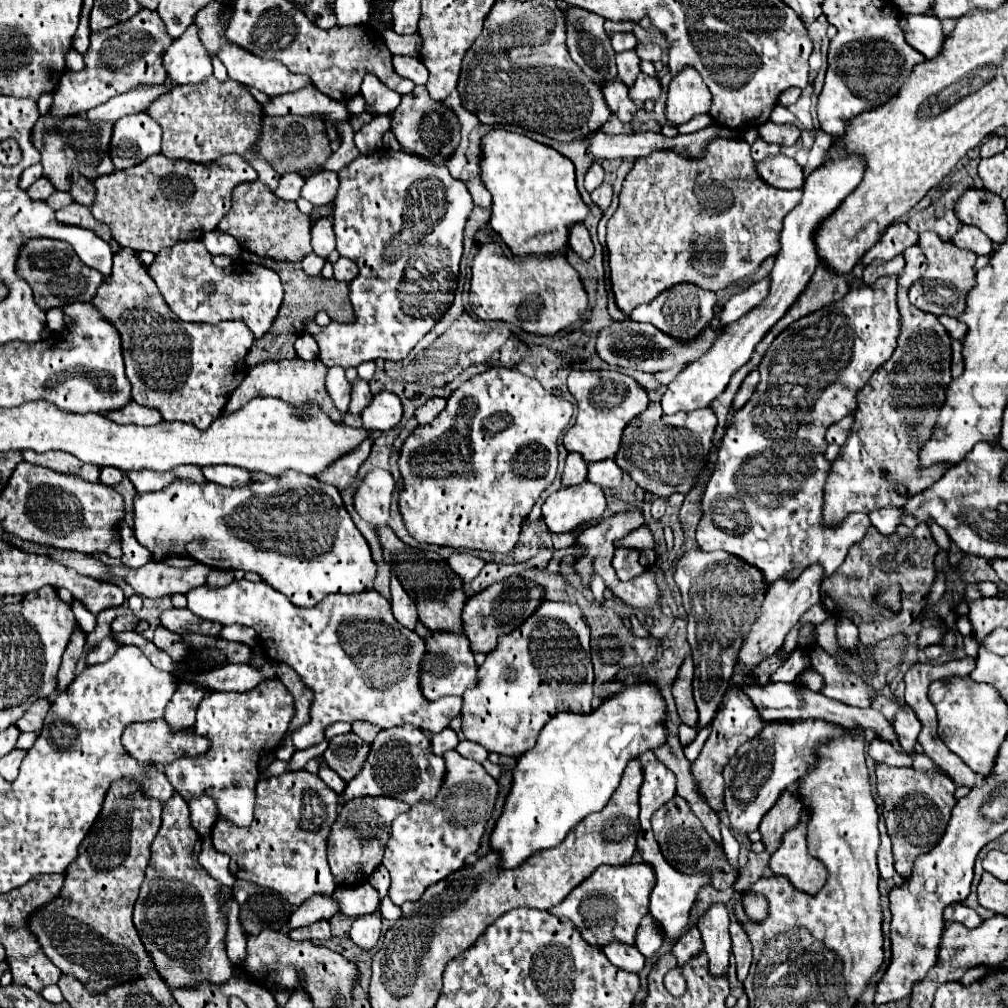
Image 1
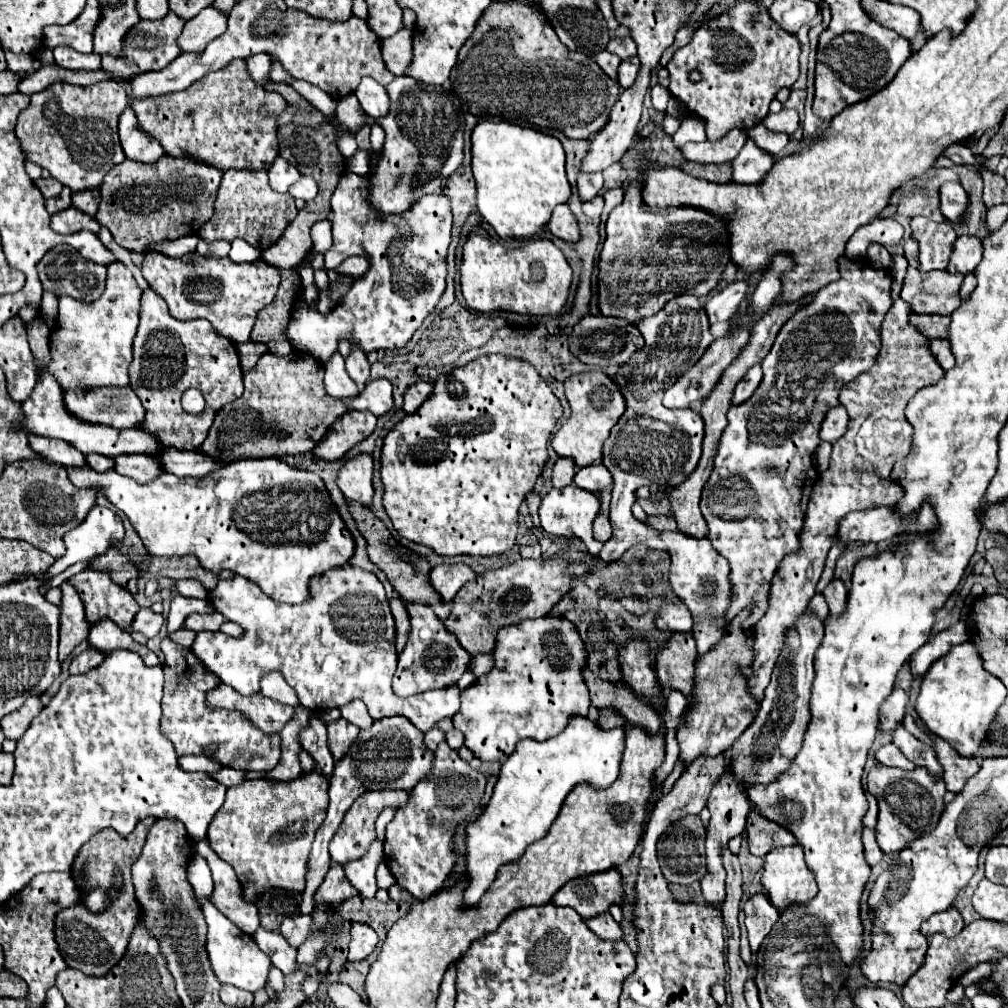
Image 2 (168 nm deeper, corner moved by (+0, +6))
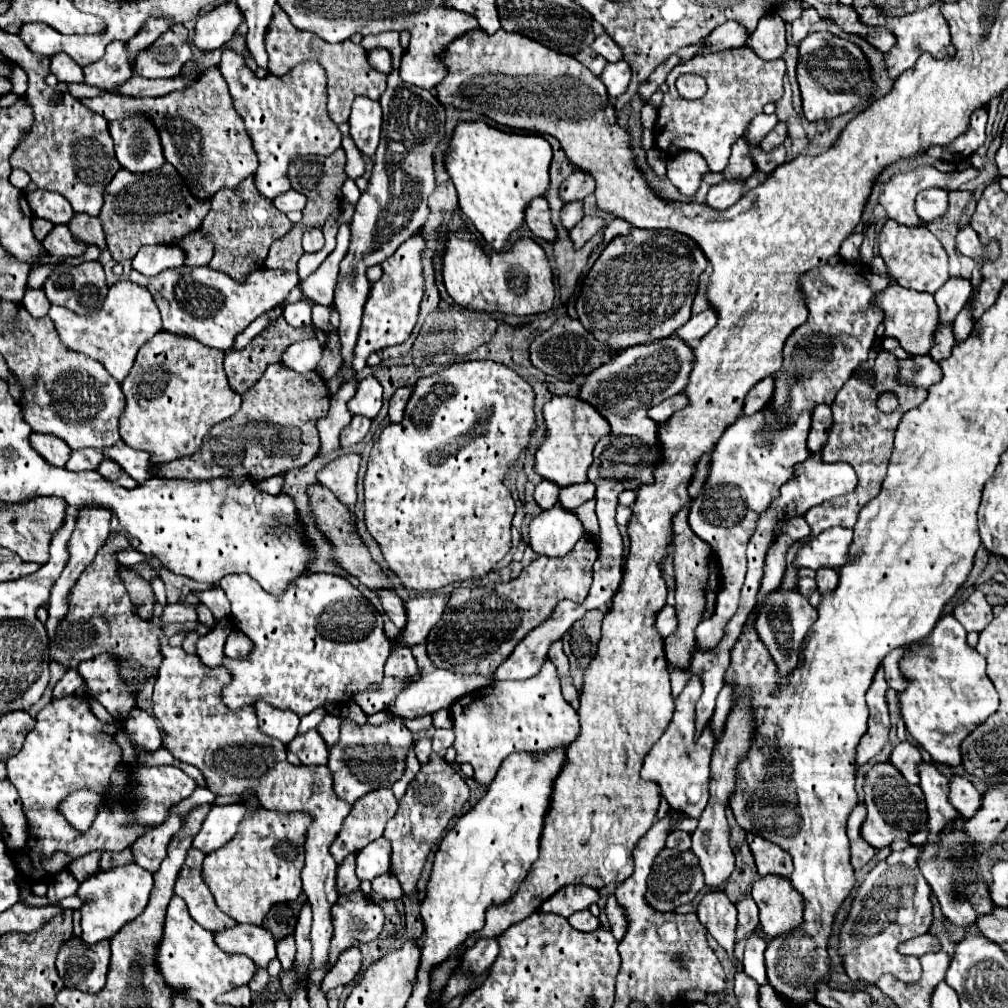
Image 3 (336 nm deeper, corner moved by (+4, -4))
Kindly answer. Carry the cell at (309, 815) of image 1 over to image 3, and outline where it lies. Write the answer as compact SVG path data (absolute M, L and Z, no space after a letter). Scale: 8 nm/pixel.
M258 807L244 815L234 839L204 859L202 875L218 907L238 923L260 925L274 903L298 899L302 893L300 871L304 867L304 843L310 823L310 815L302 811L282 813Z

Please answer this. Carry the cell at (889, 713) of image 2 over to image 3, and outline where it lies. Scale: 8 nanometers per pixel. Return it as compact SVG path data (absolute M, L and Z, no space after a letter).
M880 667L870 691L866 693L866 703L870 707L870 721L868 721L866 735L862 737L862 743L858 745L858 765L864 765L866 761L870 761L888 743L890 713L888 713L886 691L888 691L888 683L886 683L884 671Z

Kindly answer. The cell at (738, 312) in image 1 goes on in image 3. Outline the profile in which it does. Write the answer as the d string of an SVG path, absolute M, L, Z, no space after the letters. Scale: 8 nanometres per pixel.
M708 307L706 311L702 311L698 315L692 315L692 319L688 319L688 323L682 325L676 331L676 335L680 339L686 339L690 345L694 345L692 341L702 339L716 323L718 323L718 313L714 311L714 307Z

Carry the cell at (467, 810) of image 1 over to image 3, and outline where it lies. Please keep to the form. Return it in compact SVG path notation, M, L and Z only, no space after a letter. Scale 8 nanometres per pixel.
M432 753L428 765L424 763L418 775L410 781L408 791L400 801L398 813L390 819L384 831L384 837L392 843L392 851L394 851L390 857L390 871L400 881L402 891L406 895L412 895L416 891L422 867L434 843L438 843L444 837L450 821L462 811L468 797L470 797L470 789L462 779L462 775L456 773L452 765L446 763L444 757L440 757L438 753Z

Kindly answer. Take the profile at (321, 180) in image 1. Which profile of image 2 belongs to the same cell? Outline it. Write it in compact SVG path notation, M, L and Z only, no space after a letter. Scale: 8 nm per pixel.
M302 177L300 181L296 181L292 187L290 187L290 195L292 197L300 197L300 199L304 199L304 201L310 201L310 199L314 199L316 195L318 195L318 185L316 185L316 181L314 179L310 179L310 177Z

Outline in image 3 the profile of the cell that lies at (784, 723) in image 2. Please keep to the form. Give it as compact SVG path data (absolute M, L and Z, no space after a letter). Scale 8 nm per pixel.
M772 591L766 601L760 607L758 619L756 619L756 633L770 651L776 667L778 667L778 689L784 689L788 685L788 677L792 671L798 667L800 653L802 653L802 643L808 633L808 629L816 621L816 609L808 603L806 597L802 597L798 591L792 593L782 593L782 591Z

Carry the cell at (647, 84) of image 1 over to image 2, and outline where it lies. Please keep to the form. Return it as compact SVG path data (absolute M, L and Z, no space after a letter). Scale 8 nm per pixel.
M630 57L630 59L620 63L620 67L618 67L618 83L620 83L622 89L628 89L634 83L634 79L638 75L638 69L640 69L638 57Z

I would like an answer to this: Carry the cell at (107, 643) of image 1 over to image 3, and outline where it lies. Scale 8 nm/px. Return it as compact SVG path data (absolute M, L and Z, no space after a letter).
M68 669L68 673L56 683L56 687L54 687L54 697L56 697L56 699L62 699L62 697L66 697L66 695L72 695L72 693L76 693L82 685L84 685L84 679L78 675L78 671L76 671L76 669Z

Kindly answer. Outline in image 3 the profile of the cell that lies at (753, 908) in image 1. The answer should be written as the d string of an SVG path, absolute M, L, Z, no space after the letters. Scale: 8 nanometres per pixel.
M754 931L750 935L750 939L746 941L746 949L744 949L744 971L756 979L756 983L766 985L766 967L764 967L764 949L766 949L766 941L762 939L760 931Z

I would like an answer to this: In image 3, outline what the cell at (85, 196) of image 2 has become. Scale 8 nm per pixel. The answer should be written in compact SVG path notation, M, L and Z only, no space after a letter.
M74 213L68 227L76 239L82 239L88 245L98 245L100 249L106 247L102 223L98 217L92 217L88 213Z

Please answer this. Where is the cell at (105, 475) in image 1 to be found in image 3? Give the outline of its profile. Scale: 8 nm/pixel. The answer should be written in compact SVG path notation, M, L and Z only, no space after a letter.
M82 449L82 451L72 451L70 461L66 465L68 471L80 473L80 471L96 471L98 465L102 463L104 453L98 449Z

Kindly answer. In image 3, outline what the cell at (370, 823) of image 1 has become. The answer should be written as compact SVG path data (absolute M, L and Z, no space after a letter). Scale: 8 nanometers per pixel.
M378 789L364 795L352 805L350 815L346 815L338 837L334 839L330 853L340 865L348 855L356 855L368 843L382 837L388 819L396 813L398 803L390 789Z

